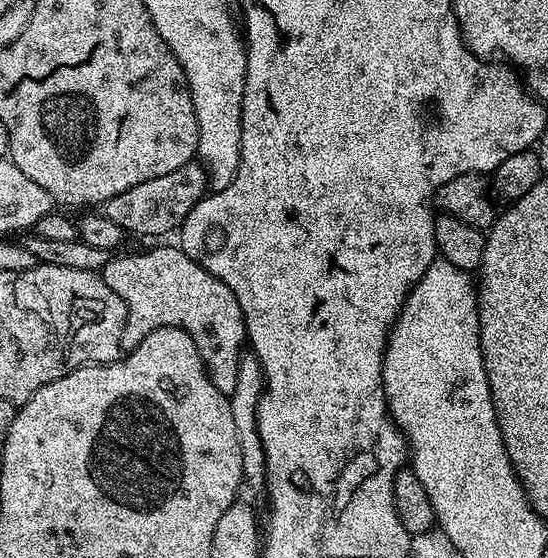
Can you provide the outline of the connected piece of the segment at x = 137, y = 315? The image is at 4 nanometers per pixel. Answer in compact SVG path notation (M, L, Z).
M166 245L163 249L150 249L147 253L130 253L127 257L111 256L100 271L102 281L126 304L126 322L122 332L123 350L135 349L152 331L160 327L176 327L186 330L186 334L196 343L206 374L212 379L216 391L229 395L236 391L236 378L240 372L240 359L247 344L246 324L236 303L236 295L220 279L216 279L200 263L192 260L180 247L174 249Z

